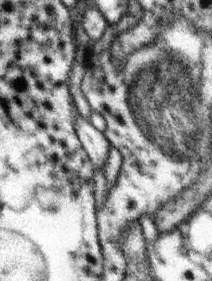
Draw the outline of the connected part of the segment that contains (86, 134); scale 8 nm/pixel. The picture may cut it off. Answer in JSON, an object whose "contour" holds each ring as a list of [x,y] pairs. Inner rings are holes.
{"contour":[[[79,113],[74,118],[74,127],[76,127],[76,133],[78,133],[82,148],[88,154],[88,158],[91,160],[94,169],[104,171],[104,165],[110,147],[110,143],[105,135],[94,128],[90,121],[86,120]]]}

